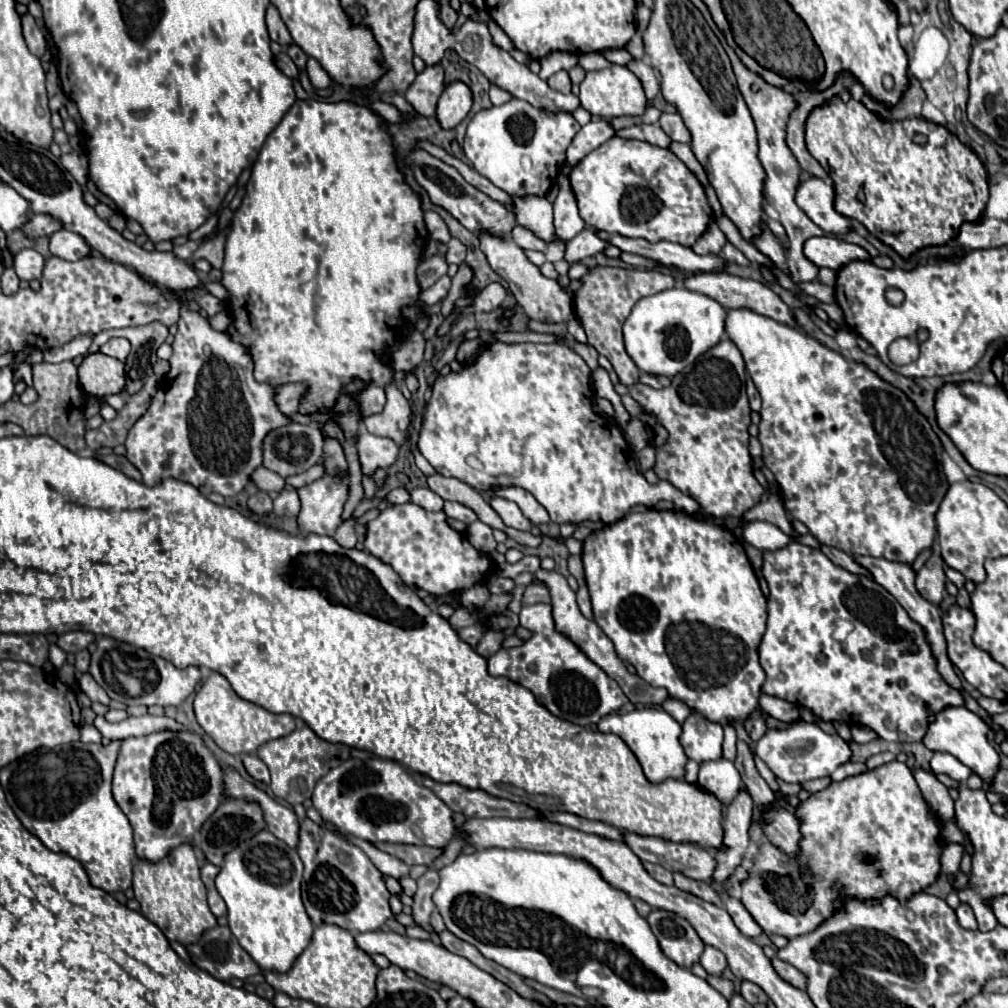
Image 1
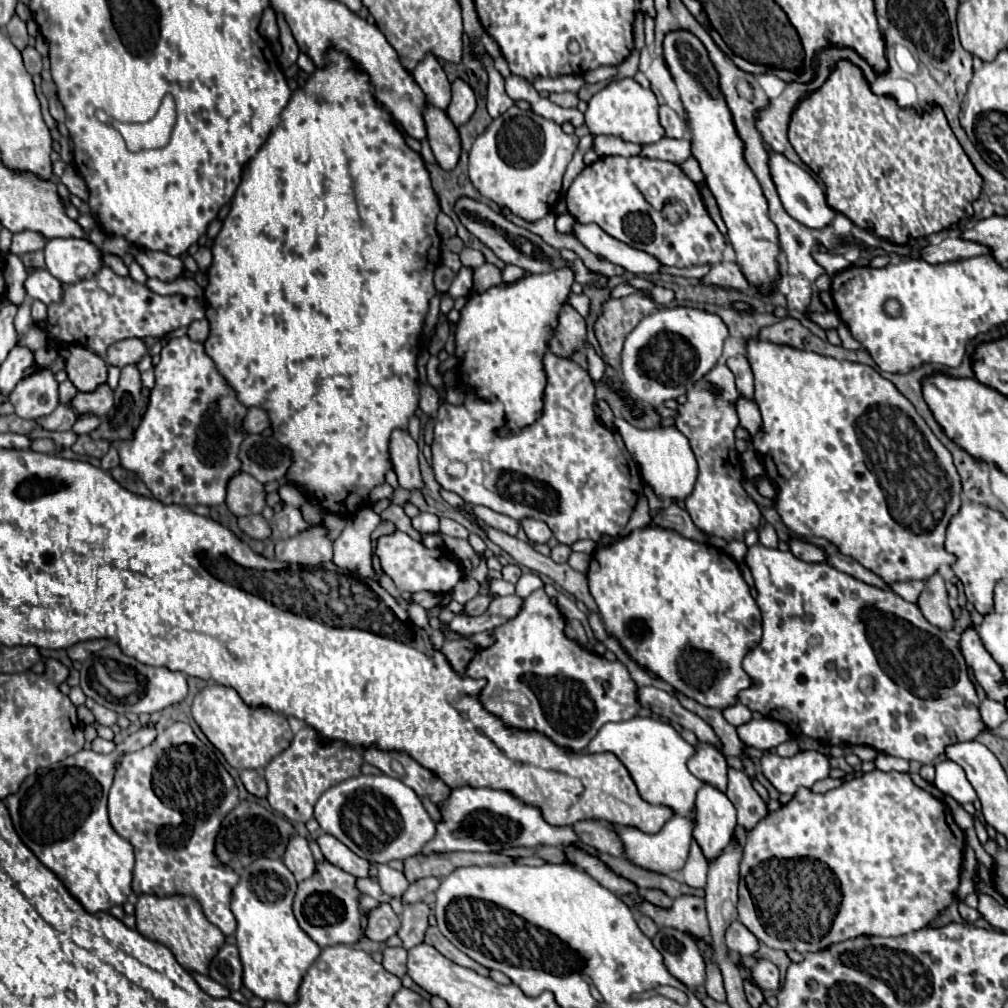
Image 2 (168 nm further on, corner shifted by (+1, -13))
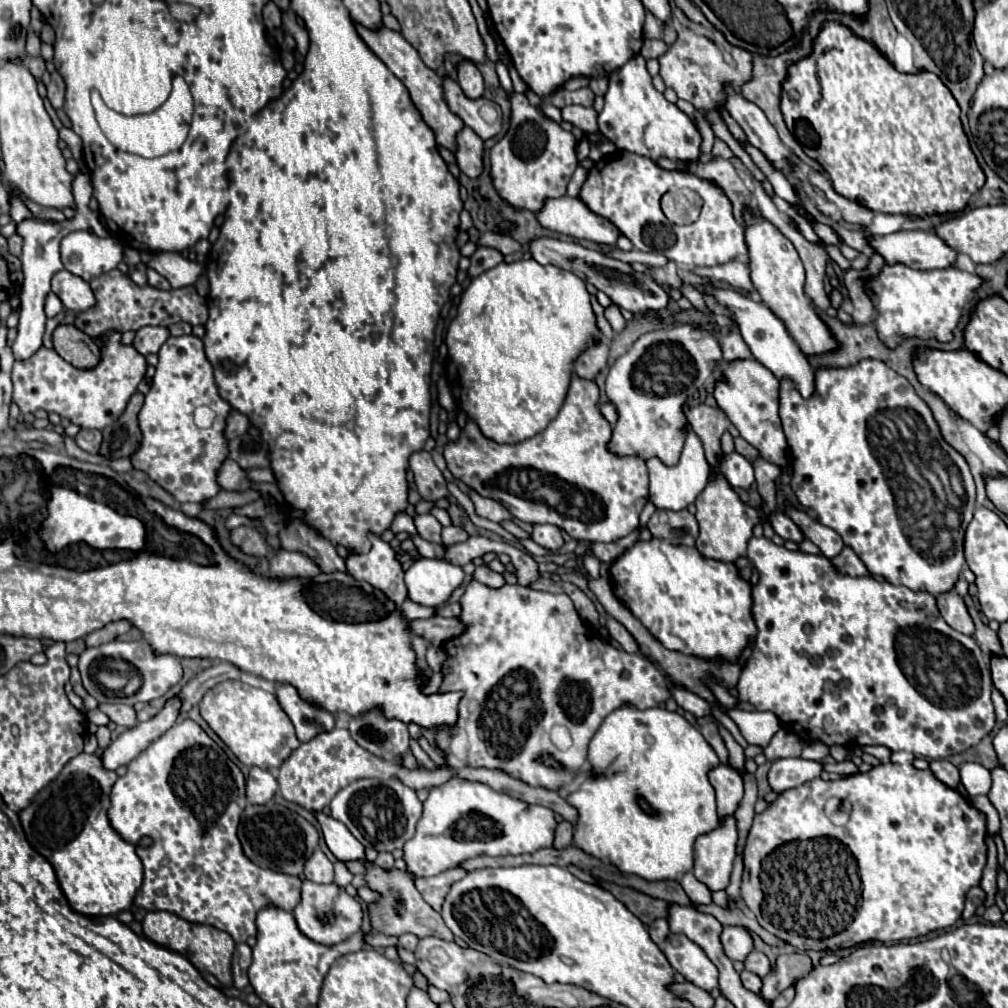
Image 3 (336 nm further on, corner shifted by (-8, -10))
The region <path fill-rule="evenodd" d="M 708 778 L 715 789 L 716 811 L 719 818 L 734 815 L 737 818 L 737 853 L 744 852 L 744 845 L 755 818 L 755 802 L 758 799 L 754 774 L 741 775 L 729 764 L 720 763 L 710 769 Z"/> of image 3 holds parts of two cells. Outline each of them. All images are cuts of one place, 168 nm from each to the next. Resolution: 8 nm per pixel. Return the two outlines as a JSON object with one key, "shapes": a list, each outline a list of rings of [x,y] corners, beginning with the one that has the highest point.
{"shapes":[[[[720,763],[710,769],[708,778],[715,789],[716,811],[719,818],[734,815],[744,795],[743,776],[729,764]]],[[[747,772],[746,775],[742,776],[744,782],[744,795],[734,814],[734,817],[737,818],[738,827],[737,853],[744,852],[744,845],[749,833],[749,828],[751,828],[752,821],[755,818],[755,802],[758,799],[758,786],[754,774]]]]}

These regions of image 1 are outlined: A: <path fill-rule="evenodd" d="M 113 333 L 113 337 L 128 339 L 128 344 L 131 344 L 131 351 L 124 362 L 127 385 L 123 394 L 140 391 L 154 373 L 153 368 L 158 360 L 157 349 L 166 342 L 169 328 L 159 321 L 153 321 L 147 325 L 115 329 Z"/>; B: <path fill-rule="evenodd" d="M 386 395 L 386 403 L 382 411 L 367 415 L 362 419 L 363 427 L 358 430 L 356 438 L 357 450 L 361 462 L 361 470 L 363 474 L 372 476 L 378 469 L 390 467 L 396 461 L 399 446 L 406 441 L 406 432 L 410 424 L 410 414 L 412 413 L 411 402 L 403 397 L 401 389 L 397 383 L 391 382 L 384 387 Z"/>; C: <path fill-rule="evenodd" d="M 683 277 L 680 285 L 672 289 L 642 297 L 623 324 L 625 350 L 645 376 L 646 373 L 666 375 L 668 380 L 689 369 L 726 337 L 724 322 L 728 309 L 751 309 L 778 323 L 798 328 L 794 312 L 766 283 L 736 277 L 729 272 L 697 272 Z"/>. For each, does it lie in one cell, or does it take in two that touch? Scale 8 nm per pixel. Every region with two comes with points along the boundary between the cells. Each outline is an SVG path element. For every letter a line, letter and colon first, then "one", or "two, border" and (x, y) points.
A: one
B: two, border (363, 427), (374, 434), (388, 436), (398, 446)
C: two, border (680, 285), (714, 298), (726, 309)

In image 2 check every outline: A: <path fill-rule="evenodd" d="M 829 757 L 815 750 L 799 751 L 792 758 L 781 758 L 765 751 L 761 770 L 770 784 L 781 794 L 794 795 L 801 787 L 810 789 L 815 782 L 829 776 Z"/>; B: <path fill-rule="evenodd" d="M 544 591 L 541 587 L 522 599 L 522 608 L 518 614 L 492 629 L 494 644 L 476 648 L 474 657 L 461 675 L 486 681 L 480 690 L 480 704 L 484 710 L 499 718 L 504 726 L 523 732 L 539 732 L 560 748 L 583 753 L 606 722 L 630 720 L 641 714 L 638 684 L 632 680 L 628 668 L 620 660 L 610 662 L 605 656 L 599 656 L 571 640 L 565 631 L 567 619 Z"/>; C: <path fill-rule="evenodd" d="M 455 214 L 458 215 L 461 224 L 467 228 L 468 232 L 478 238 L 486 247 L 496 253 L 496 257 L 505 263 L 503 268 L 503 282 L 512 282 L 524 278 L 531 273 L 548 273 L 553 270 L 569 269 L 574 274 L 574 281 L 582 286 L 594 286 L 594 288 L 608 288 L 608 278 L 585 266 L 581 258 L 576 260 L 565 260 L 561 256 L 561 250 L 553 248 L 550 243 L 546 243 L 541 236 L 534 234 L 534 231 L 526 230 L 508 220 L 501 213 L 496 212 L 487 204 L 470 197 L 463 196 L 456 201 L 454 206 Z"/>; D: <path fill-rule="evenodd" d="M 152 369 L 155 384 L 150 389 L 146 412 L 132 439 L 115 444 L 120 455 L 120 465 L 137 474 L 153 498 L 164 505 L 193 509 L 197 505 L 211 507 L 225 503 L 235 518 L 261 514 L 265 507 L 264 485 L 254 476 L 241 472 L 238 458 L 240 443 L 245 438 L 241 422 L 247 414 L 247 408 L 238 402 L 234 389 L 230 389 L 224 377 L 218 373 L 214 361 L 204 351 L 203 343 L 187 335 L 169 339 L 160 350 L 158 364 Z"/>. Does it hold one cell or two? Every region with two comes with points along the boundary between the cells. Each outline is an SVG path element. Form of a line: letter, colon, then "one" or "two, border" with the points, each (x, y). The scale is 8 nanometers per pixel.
A: one
B: one
C: two, border (505, 265), (514, 263), (531, 272)
D: two, border (240, 471), (226, 483), (225, 502)

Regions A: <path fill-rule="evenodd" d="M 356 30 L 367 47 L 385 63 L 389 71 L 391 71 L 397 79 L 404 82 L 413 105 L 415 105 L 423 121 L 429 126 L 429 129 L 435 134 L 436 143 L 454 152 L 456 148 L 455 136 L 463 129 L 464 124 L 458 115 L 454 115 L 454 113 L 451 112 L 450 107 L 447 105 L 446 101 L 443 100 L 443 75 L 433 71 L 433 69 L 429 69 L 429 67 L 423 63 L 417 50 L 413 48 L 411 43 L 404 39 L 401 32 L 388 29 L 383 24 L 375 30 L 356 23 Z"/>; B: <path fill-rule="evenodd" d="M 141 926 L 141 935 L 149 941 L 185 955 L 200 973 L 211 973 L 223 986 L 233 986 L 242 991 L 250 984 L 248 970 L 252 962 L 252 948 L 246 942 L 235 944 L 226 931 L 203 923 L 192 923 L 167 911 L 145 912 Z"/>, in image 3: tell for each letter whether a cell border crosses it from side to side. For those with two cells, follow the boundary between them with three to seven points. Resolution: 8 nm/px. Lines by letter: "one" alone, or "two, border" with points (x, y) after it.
A: one
B: two, border (236, 944), (230, 963), (232, 985)

